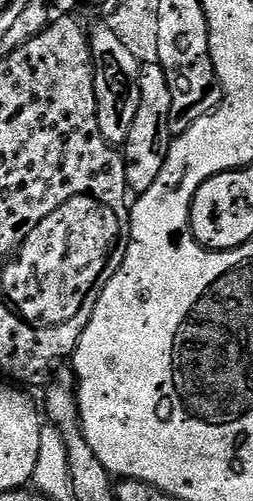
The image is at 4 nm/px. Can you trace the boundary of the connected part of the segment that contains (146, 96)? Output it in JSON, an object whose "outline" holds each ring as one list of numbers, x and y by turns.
{"outline":[[158,63,140,64,139,86,141,103,137,109,137,119,133,121,133,131,129,131,129,139,125,143,127,188,135,195,149,191,149,187,157,183,157,175,161,175,161,167,165,167,165,159,169,155,169,147,173,140,169,127,173,95,169,91,169,79,165,79,163,68]]}

